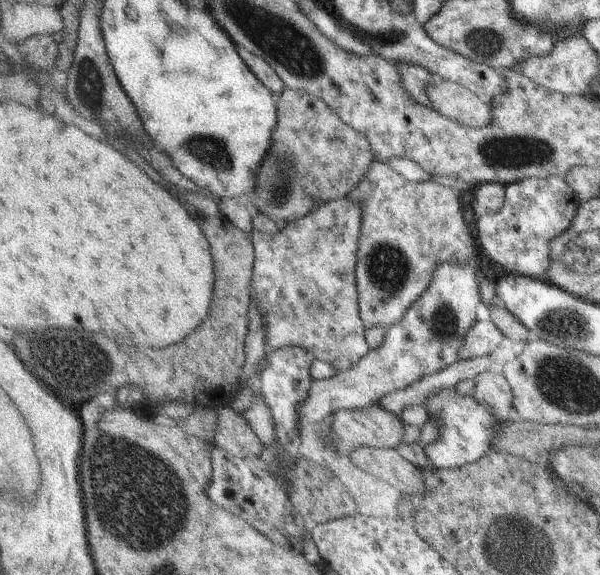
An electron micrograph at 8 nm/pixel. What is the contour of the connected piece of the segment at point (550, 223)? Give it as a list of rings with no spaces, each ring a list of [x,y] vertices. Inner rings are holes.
[[[527,177],[507,185],[502,210],[478,215],[477,238],[484,254],[508,274],[545,279],[552,264],[550,244],[572,226],[578,209],[577,197],[564,178]]]

